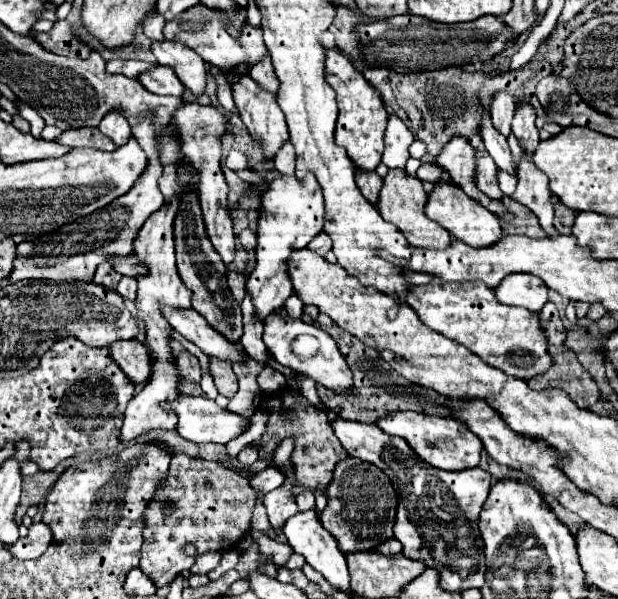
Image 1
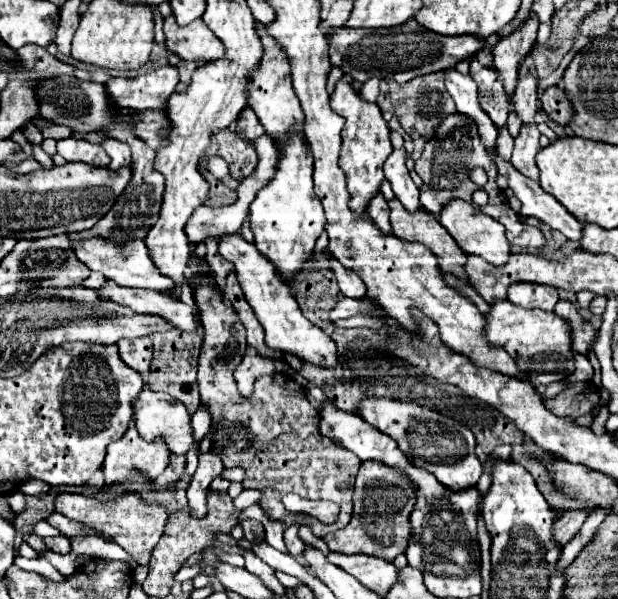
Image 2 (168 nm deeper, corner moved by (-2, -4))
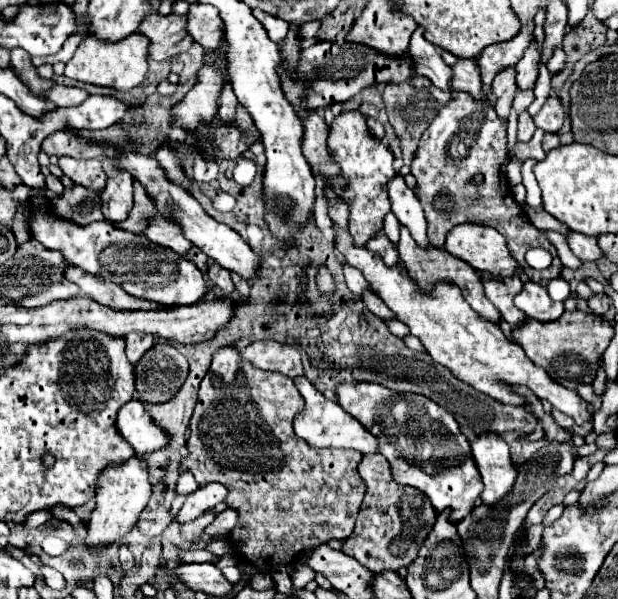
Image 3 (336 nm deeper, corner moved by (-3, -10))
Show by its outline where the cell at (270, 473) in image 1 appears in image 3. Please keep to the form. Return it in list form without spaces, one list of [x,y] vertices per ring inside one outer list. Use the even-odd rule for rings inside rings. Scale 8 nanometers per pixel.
[[[225,509],[223,513],[219,513],[211,525],[207,525],[205,533],[209,537],[219,537],[219,535],[227,535],[237,523],[237,511],[231,511],[231,509]]]

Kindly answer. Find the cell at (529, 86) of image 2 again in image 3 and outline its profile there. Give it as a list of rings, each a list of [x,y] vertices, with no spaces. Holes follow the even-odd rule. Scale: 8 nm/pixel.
[[[535,41],[535,43],[531,43],[531,45],[525,49],[525,55],[523,55],[521,61],[515,65],[519,89],[533,89],[533,87],[535,87],[539,57],[541,57],[541,55],[539,55],[537,41]]]

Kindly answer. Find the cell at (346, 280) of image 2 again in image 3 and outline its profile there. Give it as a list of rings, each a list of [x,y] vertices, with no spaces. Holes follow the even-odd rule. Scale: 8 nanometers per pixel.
[[[365,289],[363,291],[363,301],[365,301],[365,305],[367,305],[367,309],[371,309],[377,317],[381,317],[381,319],[395,319],[393,317],[393,311],[375,295],[375,293],[371,293],[369,289]]]

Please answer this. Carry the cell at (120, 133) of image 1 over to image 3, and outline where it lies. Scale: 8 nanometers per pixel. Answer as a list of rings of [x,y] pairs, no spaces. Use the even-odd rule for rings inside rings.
[[[109,157],[103,159],[103,169],[107,173],[107,187],[101,193],[101,211],[107,221],[121,223],[133,207],[133,179],[125,171],[115,171]]]

